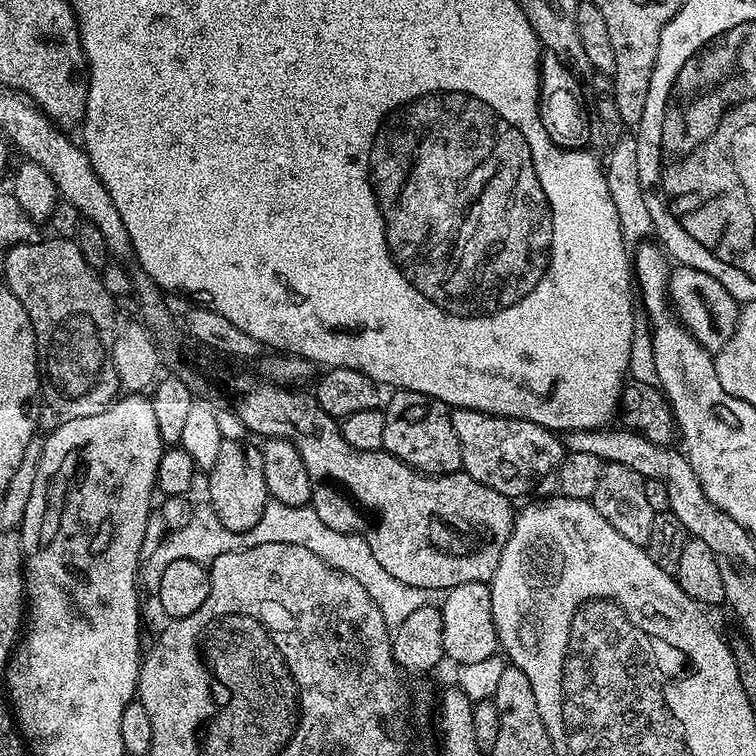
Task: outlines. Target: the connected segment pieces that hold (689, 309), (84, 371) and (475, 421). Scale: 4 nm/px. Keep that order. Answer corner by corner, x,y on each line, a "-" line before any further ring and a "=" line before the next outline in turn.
685,264
673,267
668,278
668,299
672,311
676,313
676,319
706,351
715,354
724,349
726,342
730,342
730,338
738,326
741,305
730,294
730,290
726,290
726,286
722,286
722,282
718,282
718,278
710,278
710,274
706,274
702,270
694,270
=
42,238
36,244
19,244
7,249
2,278
14,298
22,302
34,326
43,403
48,403
57,412
57,417
70,420
86,418
109,408
121,391
116,359
112,357
118,313
112,305
114,297
104,285
101,273
91,268
86,258
82,258
82,250
78,250
75,239
51,239
=
469,408
453,409
451,413
451,425
458,434
462,450
462,470
476,482
498,490
508,499
518,500
544,474
557,471
564,461
566,449
563,439
552,429
529,420
486,415

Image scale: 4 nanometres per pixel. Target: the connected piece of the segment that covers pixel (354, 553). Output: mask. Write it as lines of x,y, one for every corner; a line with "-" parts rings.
269,499
267,506
262,510
262,518
258,518
255,526
245,532
226,530
226,526
222,526
218,514
214,514
211,506
203,507
193,507
190,522
186,522
182,530
168,532
164,541
158,546
158,550
154,550
154,554
143,557
142,588
145,593
148,591
148,594
155,594
162,582
162,573
165,572
166,566
170,566
170,562
189,560
208,566
214,558
218,558
218,554
230,554
234,550
262,546
266,542
286,542
290,546
306,546
310,554
318,554
322,562
354,578
354,582
360,582
366,594
374,598
378,610
382,610
382,618
389,629
395,630
399,624
406,622
406,618
410,618
410,614
414,614
414,610
425,607
425,589
406,586
406,582
398,582
398,578
392,577
387,570
382,570
382,565
374,559
374,554
370,554
370,546
366,546
362,537
349,532
330,530
330,526
326,526
326,522
318,518
318,514
311,506
302,508
286,506
277,500

